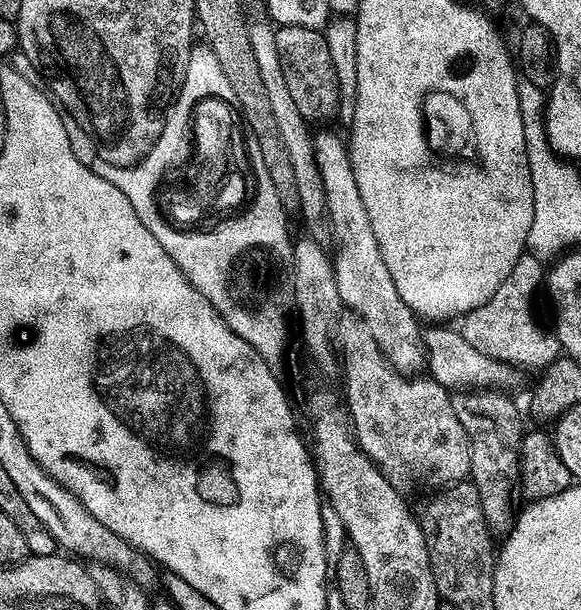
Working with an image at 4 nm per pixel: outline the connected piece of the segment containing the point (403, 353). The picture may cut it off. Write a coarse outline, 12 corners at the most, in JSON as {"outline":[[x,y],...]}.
{"outline":[[315,138],[346,311],[400,374],[426,369],[422,323],[371,232],[349,147]]}

